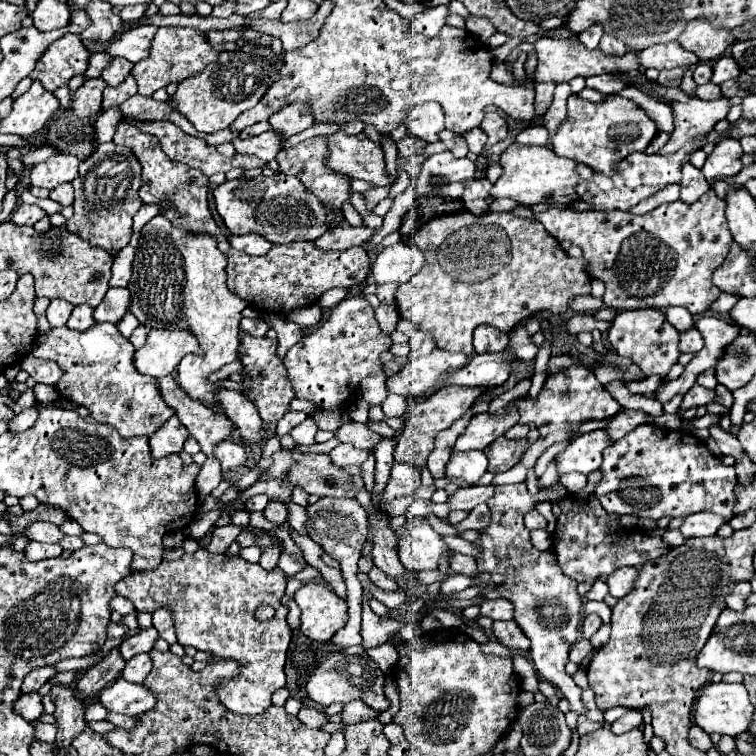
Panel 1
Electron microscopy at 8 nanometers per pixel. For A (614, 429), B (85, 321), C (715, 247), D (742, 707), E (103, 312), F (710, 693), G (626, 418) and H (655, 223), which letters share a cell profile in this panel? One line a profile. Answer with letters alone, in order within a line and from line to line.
A G
B
C H
D F
E

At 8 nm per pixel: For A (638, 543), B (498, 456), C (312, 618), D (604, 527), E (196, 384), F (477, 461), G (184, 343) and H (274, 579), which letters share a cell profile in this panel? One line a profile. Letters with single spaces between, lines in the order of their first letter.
A D
B
C
E
F
G
H

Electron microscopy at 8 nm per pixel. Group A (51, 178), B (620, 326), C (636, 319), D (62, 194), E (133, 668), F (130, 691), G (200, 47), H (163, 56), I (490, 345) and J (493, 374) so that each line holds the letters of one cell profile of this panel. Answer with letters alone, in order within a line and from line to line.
A
B C
D
E
F
G H
I
J

